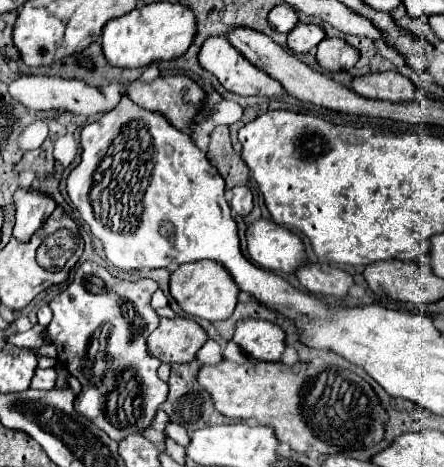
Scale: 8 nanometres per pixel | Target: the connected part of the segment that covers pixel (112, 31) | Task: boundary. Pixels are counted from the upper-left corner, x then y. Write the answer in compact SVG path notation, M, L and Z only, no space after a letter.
M153 2L133 12L113 18L103 28L103 54L109 64L119 68L139 68L161 60L173 60L187 52L197 32L195 14L183 4Z

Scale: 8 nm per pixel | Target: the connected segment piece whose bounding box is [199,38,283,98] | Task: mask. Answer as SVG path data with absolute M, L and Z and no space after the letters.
M209 38L199 54L199 64L209 70L211 74L217 76L217 80L229 90L235 92L239 96L283 96L283 86L273 80L269 74L265 74L261 68L253 66L239 50L235 50L231 46L231 42L227 38Z

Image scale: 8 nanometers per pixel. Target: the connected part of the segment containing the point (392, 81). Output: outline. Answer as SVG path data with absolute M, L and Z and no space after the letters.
M369 72L367 76L357 76L351 82L353 92L359 96L375 100L405 100L415 96L415 86L409 78L397 72Z

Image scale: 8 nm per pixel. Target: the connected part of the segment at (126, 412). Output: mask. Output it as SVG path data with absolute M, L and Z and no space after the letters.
M83 262L71 284L49 302L53 320L47 326L47 334L59 352L59 362L65 364L69 374L81 382L81 394L75 400L75 410L93 420L111 440L121 442L129 434L139 434L151 426L155 412L167 398L167 384L159 380L157 368L161 362L155 362L147 354L147 336L159 324L157 312L149 306L151 294L157 290L155 280L119 280L111 276L97 262Z

